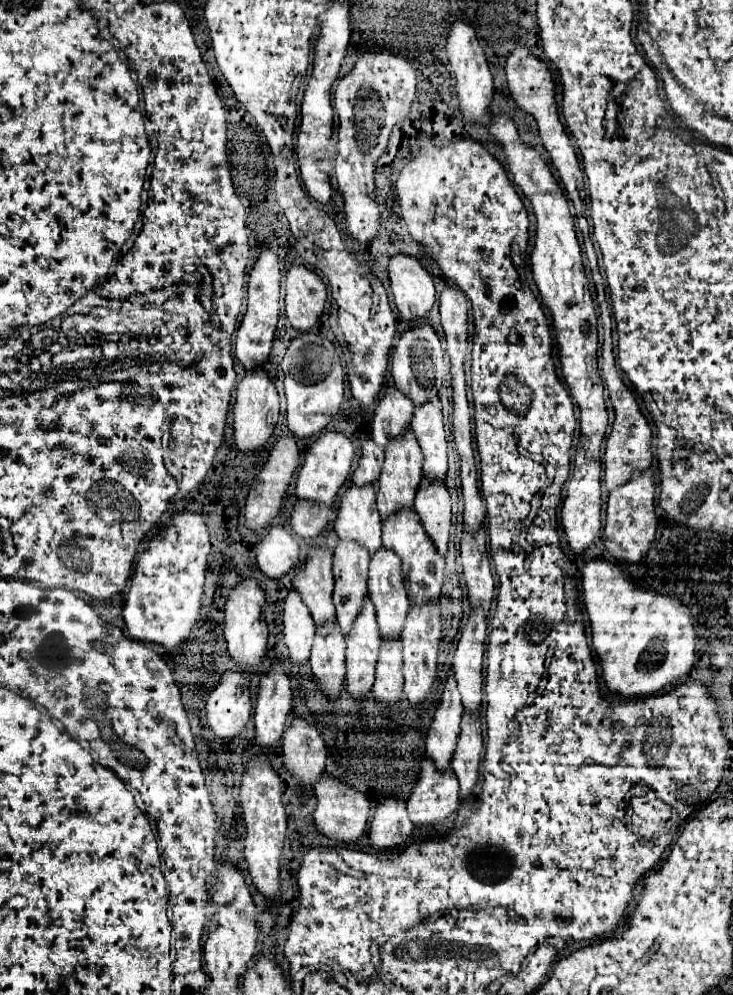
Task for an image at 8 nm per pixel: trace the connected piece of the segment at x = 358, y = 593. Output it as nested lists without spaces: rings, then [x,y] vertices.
[[[337,544],[333,554],[333,576],[335,592],[333,602],[337,608],[337,622],[345,638],[349,638],[353,622],[363,610],[367,598],[367,568],[369,554],[359,544]]]

